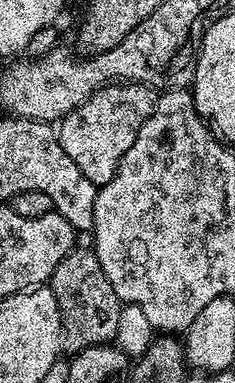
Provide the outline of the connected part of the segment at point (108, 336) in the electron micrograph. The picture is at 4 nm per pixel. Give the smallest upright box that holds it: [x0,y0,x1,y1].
[50,248,122,351]

